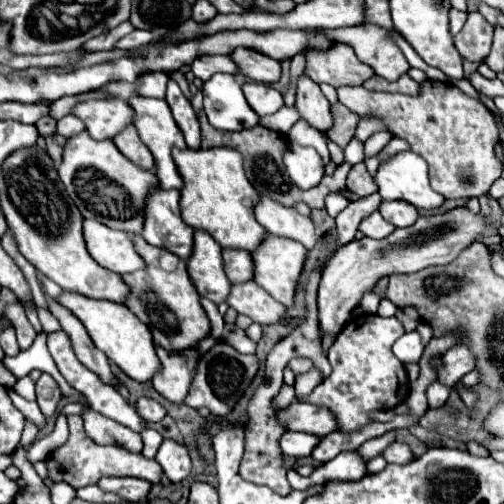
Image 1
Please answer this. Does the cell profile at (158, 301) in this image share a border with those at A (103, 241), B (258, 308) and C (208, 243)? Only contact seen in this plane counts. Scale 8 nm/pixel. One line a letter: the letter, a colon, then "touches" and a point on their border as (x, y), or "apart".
A: touches (138, 256)
B: apart
C: touches (191, 280)

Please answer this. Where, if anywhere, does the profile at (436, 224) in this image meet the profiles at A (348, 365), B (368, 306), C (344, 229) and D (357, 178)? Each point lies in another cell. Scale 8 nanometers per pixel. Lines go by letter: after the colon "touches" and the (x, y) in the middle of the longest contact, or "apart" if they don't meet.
A: touches (345, 326)
B: touches (363, 294)
C: touches (344, 245)
D: apart

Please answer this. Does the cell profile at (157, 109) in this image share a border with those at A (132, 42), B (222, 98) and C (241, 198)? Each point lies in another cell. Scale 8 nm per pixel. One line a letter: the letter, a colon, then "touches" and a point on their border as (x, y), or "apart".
A: apart
B: apart
C: touches (175, 164)

